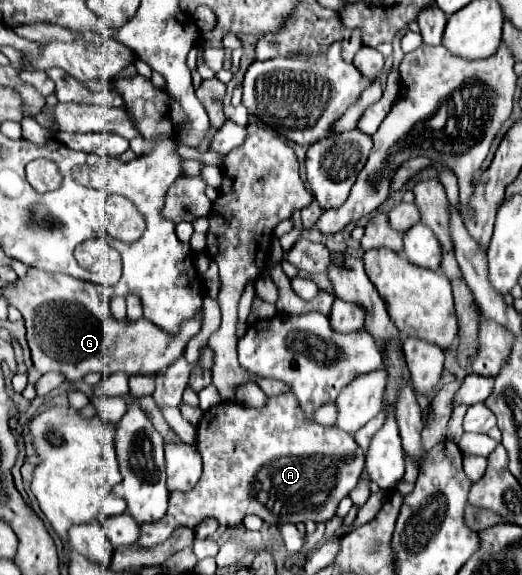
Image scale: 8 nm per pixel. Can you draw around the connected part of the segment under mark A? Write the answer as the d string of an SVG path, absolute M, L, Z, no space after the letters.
M293 394L267 398L265 406L251 408L239 402L221 402L207 410L197 424L197 450L203 458L203 474L195 488L187 492L171 492L169 510L159 522L143 524L137 546L151 548L165 542L179 526L195 528L205 518L217 520L219 526L241 526L247 514L257 514L267 524L297 524L297 522L327 522L335 516L339 502L355 488L363 472L363 450L351 434L335 428L307 422Z

